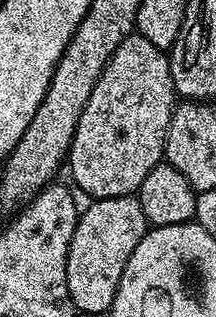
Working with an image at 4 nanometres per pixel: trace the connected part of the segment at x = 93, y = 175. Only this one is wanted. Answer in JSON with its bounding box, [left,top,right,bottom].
[66,31,177,198]

